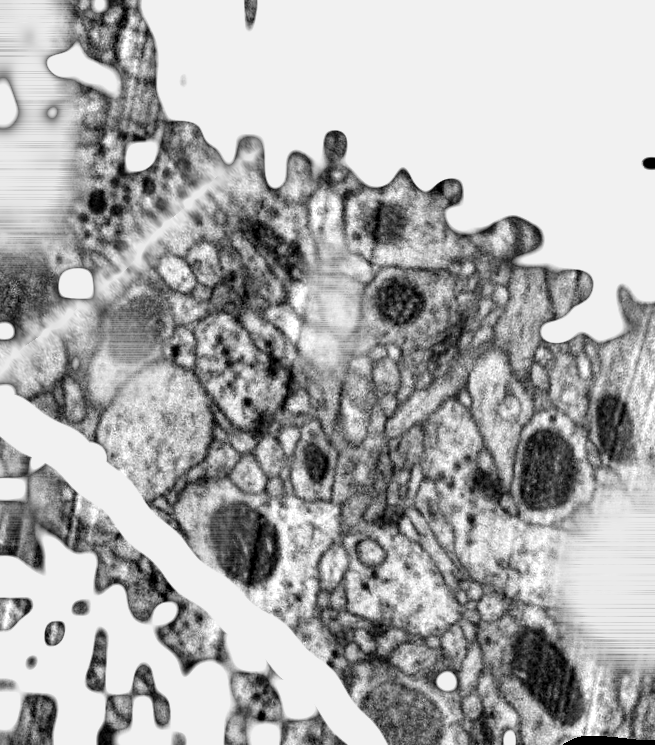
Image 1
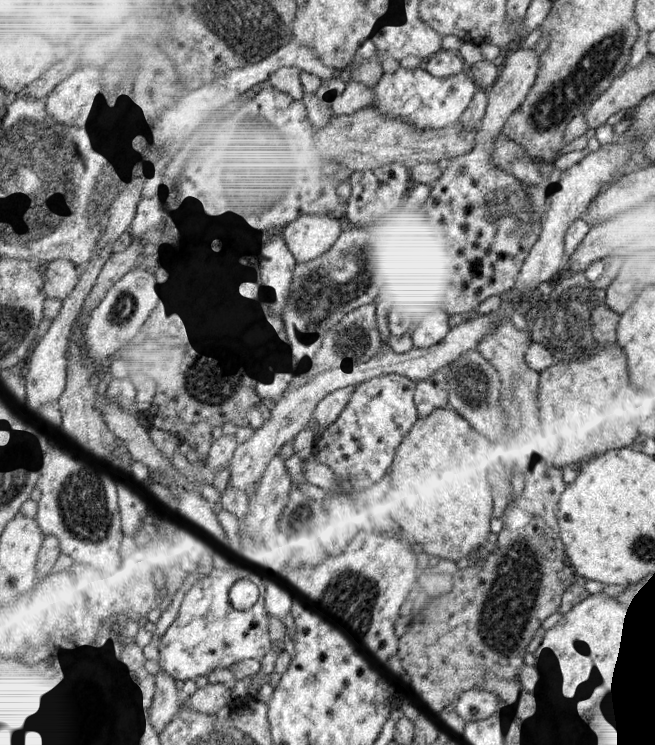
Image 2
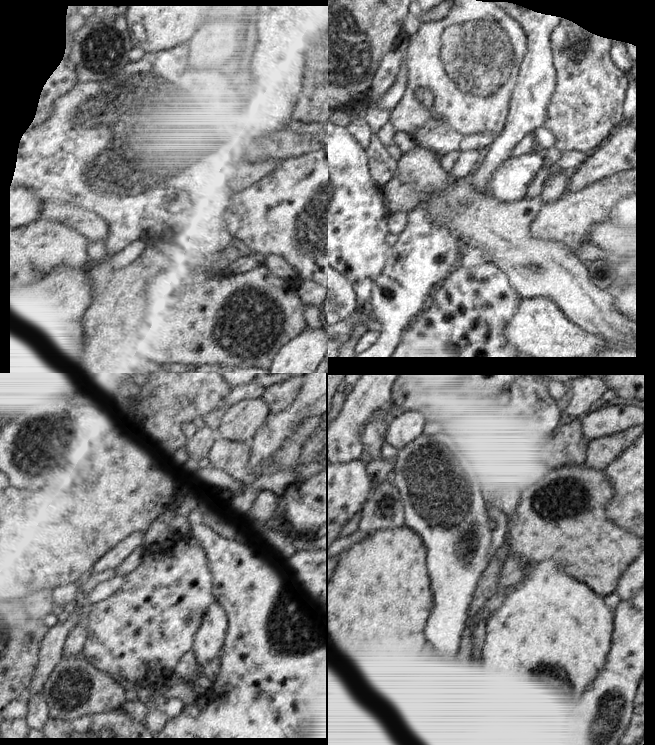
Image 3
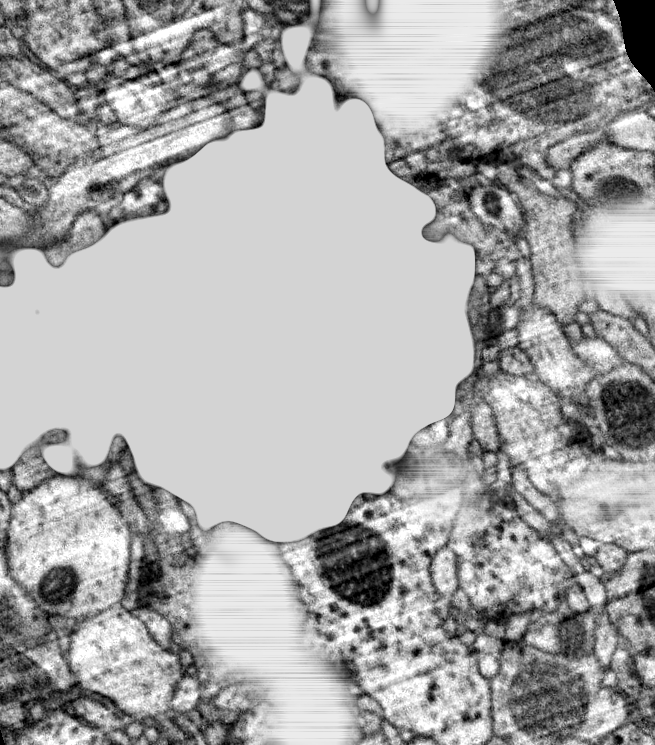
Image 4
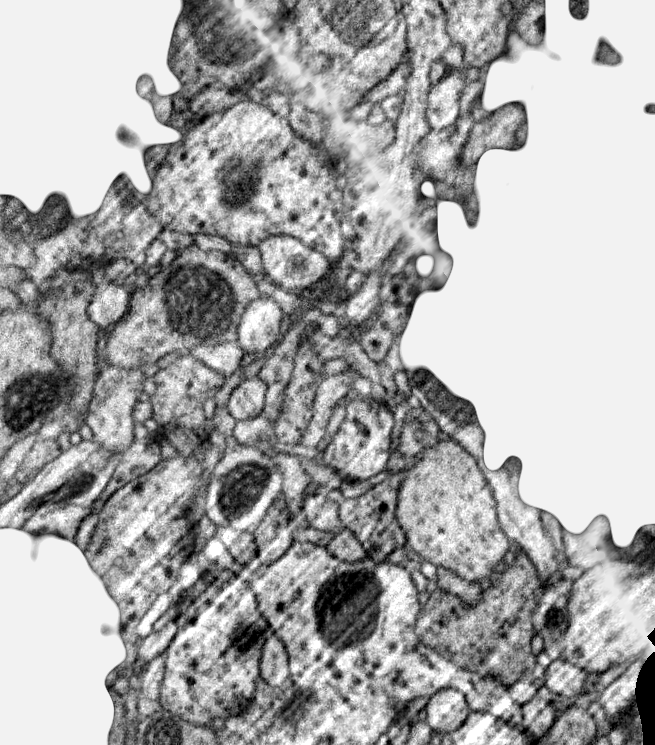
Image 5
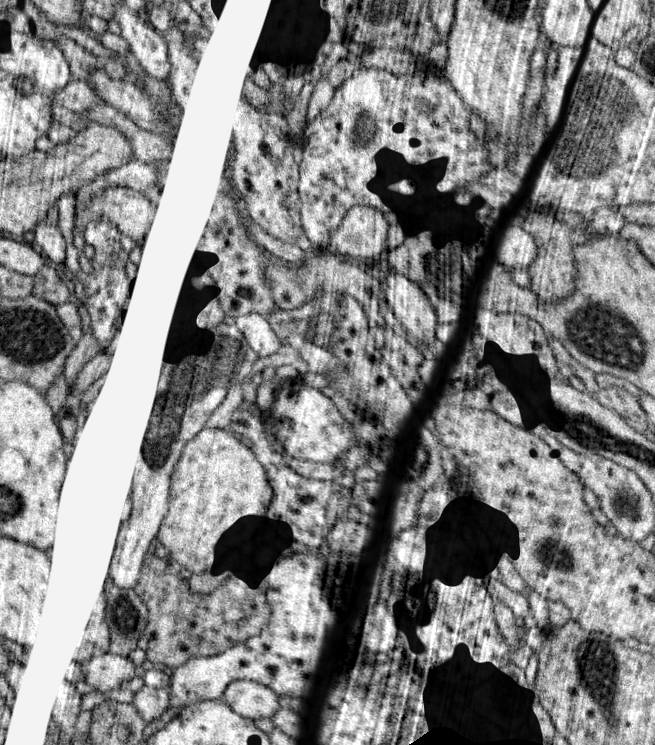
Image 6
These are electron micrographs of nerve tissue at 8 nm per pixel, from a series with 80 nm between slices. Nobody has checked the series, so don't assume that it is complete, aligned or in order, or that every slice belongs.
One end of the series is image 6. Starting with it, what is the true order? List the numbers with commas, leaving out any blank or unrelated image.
6, 5, 3, 4, 1, 2

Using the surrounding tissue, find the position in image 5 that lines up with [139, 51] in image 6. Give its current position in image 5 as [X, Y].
[459, 97]

